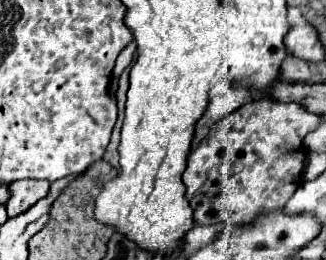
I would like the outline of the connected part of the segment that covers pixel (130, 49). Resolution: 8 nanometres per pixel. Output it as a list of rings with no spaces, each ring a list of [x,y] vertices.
[[[129,43],[121,53],[119,53],[119,57],[117,57],[117,63],[115,63],[115,69],[113,69],[113,75],[115,77],[119,77],[121,73],[123,73],[123,69],[131,63],[131,59],[133,59],[133,53],[135,53],[135,43]]]

